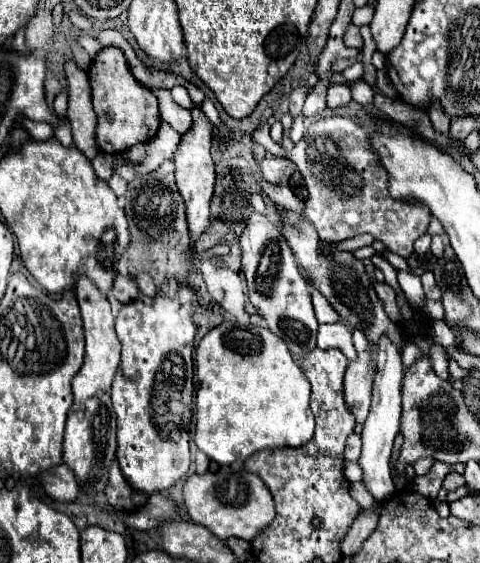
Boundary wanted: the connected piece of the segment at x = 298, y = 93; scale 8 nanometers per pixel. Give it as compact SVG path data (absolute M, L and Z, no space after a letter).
M300 84L292 90L292 94L290 94L290 114L292 116L298 116L302 112L302 104L304 104L308 92L310 92L310 86L304 86L304 84Z

